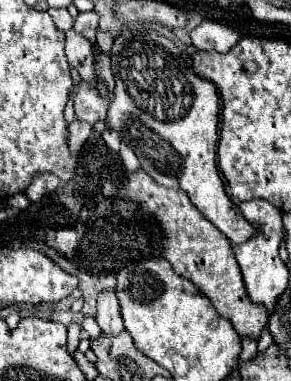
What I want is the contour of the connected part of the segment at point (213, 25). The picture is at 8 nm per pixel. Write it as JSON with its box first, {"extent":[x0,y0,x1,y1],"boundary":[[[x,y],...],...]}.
{"extent":[192,20,238,52],"boundary":[[[206,20],[200,26],[196,26],[192,32],[192,46],[198,50],[218,50],[228,52],[238,42],[238,34],[232,26],[218,22],[218,20]]]}

